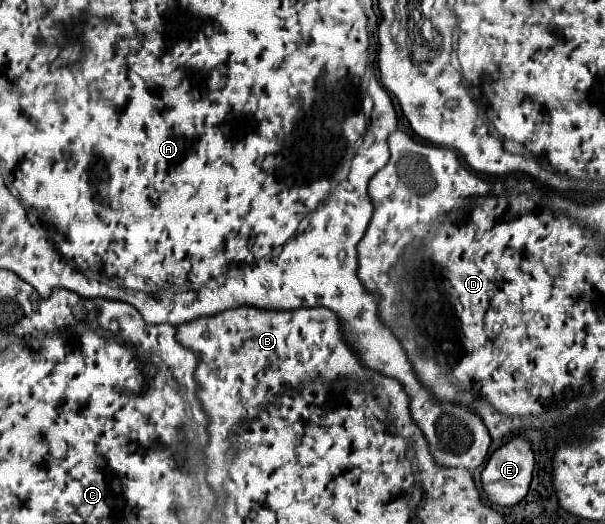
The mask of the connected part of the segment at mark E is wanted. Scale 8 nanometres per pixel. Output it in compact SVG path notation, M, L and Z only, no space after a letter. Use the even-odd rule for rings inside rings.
M515 437L509 443L501 445L485 463L485 469L481 473L481 487L487 493L489 503L499 505L499 507L513 507L517 503L521 503L529 491L529 483L531 483L531 473L535 467L535 459L533 459L533 451L527 439L523 437Z

